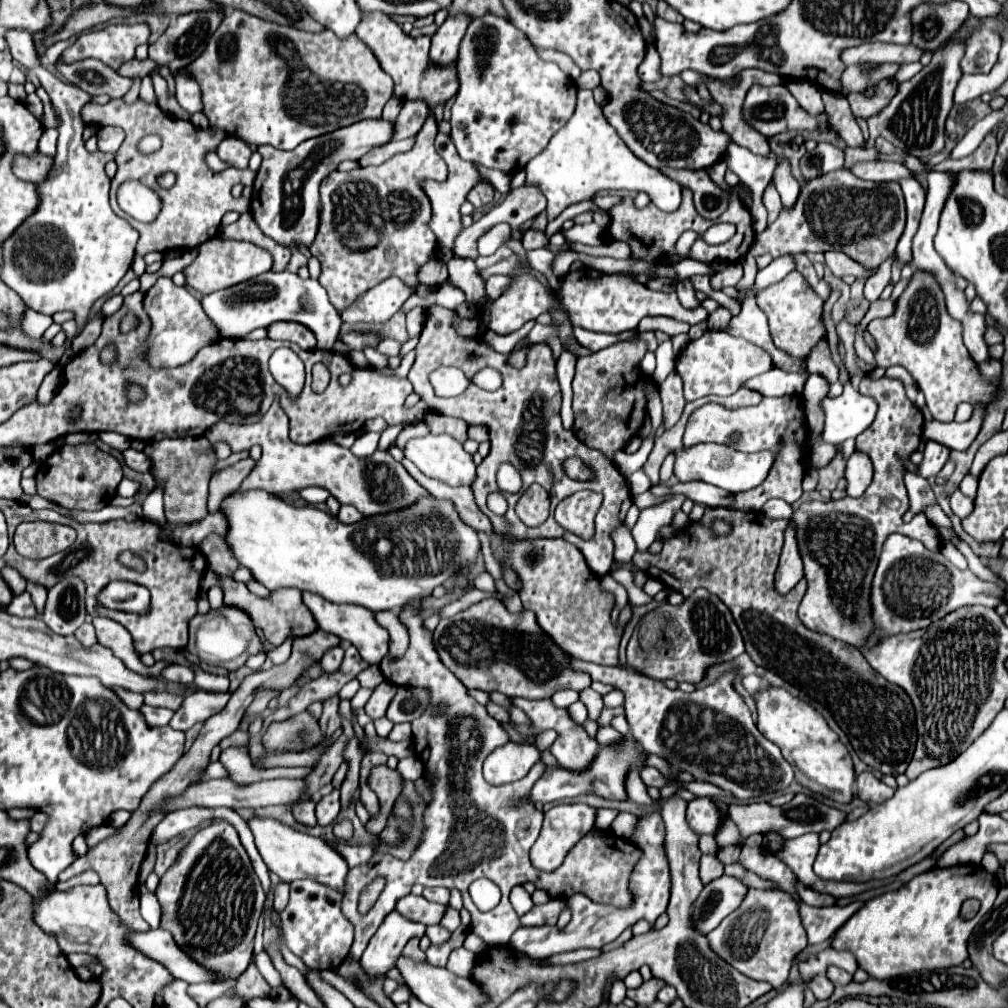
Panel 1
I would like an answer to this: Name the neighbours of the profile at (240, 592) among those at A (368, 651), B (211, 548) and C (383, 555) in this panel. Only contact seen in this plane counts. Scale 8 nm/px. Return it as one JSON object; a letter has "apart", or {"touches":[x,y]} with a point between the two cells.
{"A":{"touches":[309,610]},"B":{"touches":[219,573]},"C":{"touches":[288,587]}}

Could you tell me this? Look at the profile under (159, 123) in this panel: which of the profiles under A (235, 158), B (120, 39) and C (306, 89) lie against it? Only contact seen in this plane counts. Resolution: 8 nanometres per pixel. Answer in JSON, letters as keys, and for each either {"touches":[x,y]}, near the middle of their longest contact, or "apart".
{"A":{"touches":[238,168]},"B":"apart","C":{"touches":[219,129]}}

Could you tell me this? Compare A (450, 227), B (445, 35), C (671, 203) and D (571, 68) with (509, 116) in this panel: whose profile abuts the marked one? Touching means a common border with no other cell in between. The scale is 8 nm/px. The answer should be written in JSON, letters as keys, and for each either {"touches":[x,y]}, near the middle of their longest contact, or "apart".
{"A":{"touches":[457,151]},"B":{"touches":[461,39]},"C":{"touches":[556,132]},"D":{"touches":[555,64]}}

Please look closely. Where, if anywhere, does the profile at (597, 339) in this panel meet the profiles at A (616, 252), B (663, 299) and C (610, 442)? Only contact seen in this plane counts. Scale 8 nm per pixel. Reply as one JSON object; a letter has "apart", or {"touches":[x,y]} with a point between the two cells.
{"A":"apart","B":{"touches":[603,332]},"C":{"touches":[615,342]}}

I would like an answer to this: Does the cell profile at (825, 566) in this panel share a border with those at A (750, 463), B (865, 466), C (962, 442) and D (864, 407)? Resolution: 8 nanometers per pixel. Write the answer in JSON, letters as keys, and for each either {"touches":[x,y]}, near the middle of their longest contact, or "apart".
{"A":"apart","B":{"touches":[872,473]},"C":{"touches":[922,430]},"D":{"touches":[876,412]}}

